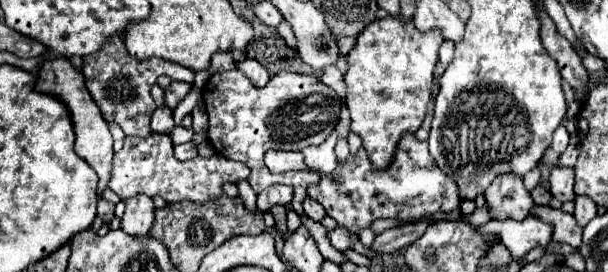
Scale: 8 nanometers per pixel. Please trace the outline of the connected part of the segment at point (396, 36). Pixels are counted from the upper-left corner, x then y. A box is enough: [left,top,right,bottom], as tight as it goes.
[345,16,443,170]

